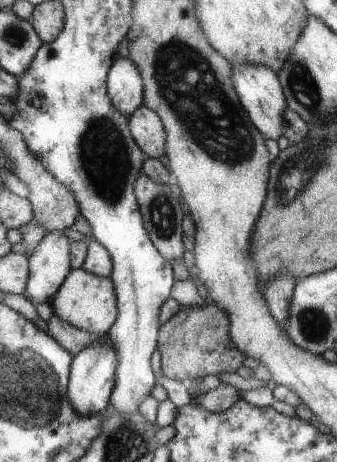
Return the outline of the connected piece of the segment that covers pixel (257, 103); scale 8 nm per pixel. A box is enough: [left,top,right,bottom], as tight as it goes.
[232,65,289,141]

